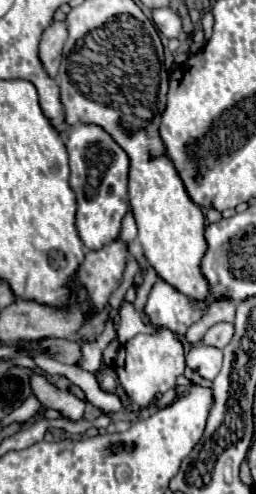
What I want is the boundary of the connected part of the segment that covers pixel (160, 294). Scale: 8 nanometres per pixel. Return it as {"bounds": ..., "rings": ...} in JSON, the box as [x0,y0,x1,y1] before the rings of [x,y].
{"bounds":[145,279,203,335],"rings":[[[161,279],[149,293],[145,313],[153,325],[169,327],[175,335],[183,335],[203,315],[203,311],[197,309],[189,297],[181,295],[175,291],[175,287],[167,285]]]}

